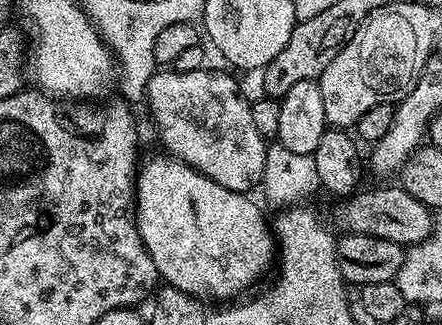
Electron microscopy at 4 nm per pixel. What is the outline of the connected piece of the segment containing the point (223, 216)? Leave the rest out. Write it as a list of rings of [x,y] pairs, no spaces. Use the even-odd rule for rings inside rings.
[[[160,152],[157,158],[152,158],[148,163],[139,167],[136,176],[136,227],[142,236],[142,240],[146,244],[146,248],[150,252],[150,260],[154,260],[154,268],[157,275],[167,285],[178,288],[182,292],[192,295],[193,298],[201,300],[236,300],[241,297],[240,290],[244,290],[247,286],[252,286],[264,273],[268,270],[268,265],[273,265],[274,259],[278,254],[278,247],[274,237],[273,227],[264,219],[264,214],[248,199],[247,193],[239,190],[231,190],[230,188],[222,188],[222,184],[218,184],[214,180],[210,180],[202,172],[198,172],[193,166],[188,166],[181,162],[179,158],[169,156],[167,153]]]

